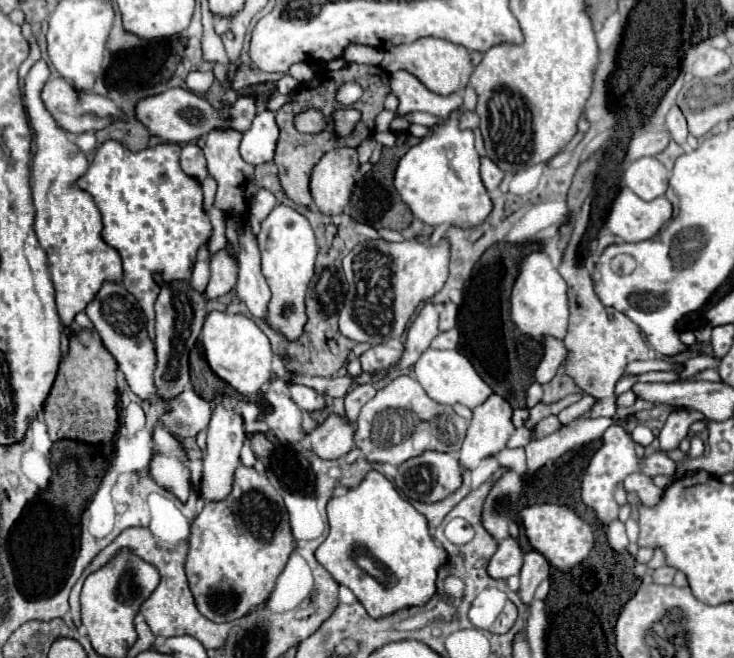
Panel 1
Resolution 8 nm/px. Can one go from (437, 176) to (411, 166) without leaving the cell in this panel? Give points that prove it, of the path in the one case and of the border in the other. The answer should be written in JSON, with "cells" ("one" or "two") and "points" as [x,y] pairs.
{"cells":"one","points":[[414,169]]}

